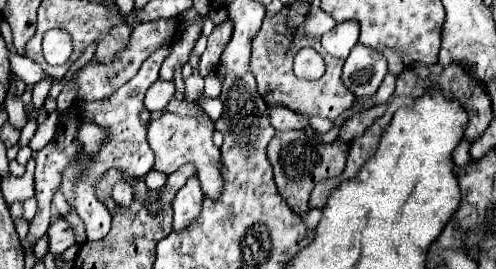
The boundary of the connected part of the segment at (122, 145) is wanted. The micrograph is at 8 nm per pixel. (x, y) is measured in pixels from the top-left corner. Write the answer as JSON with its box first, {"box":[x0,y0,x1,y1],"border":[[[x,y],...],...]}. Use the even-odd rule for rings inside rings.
{"box":[75,40,173,240],"border":[[[169,40],[169,44],[159,46],[141,66],[141,70],[137,72],[137,76],[133,76],[127,84],[123,84],[111,98],[107,100],[79,100],[77,106],[83,112],[83,116],[91,118],[91,122],[95,122],[97,126],[101,126],[103,130],[107,130],[107,140],[101,144],[99,152],[95,154],[85,154],[85,150],[79,150],[79,162],[85,162],[85,170],[81,170],[81,174],[75,178],[75,210],[81,216],[81,220],[85,222],[87,228],[87,238],[93,240],[93,186],[103,172],[107,172],[109,168],[117,168],[119,172],[123,172],[123,180],[119,184],[115,184],[113,188],[113,200],[119,206],[129,206],[133,200],[133,180],[137,180],[139,176],[145,176],[151,168],[153,168],[153,152],[147,140],[147,124],[141,120],[141,112],[143,112],[143,98],[145,92],[149,90],[149,86],[153,82],[159,80],[159,68],[163,64],[163,60],[171,54],[173,50],[173,42]]]}

